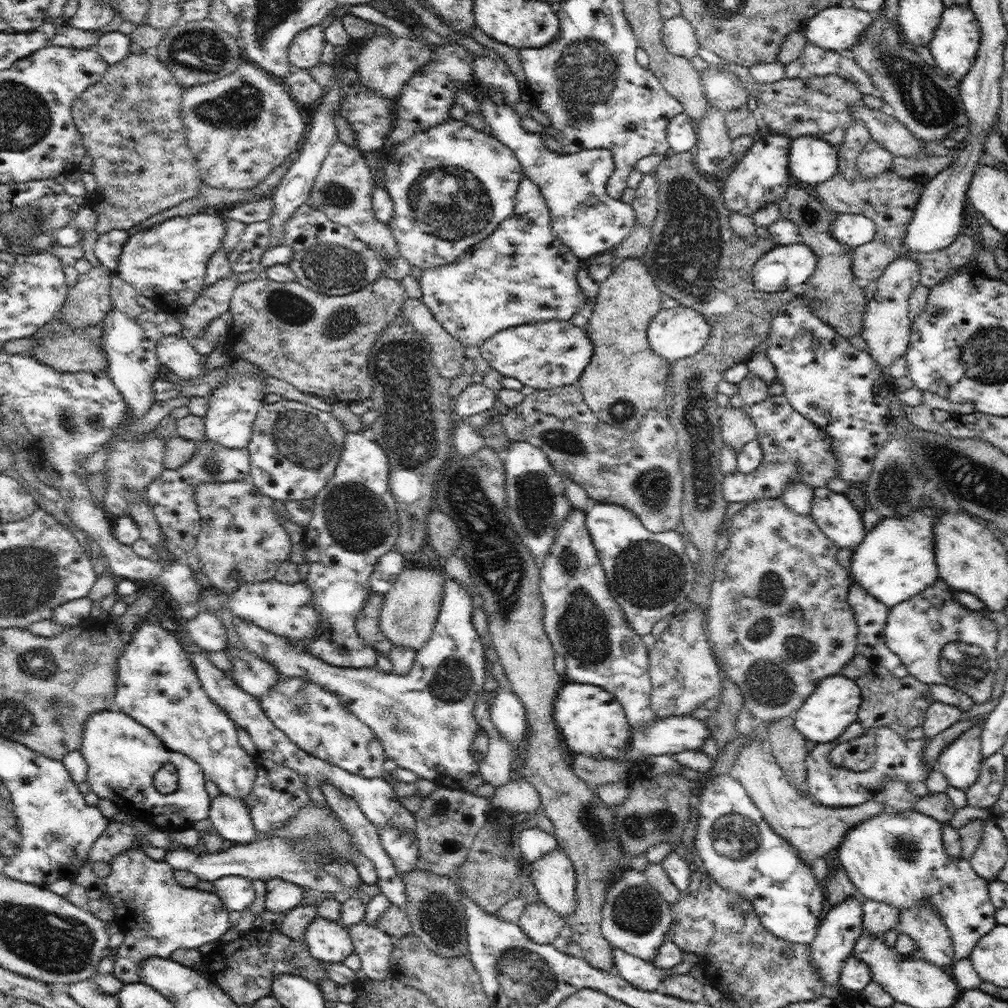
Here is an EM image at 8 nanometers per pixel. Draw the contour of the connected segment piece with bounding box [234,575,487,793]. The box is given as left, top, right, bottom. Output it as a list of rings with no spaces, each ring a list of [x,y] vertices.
[[[445,575],[444,599],[431,638],[421,652],[416,652],[412,668],[404,676],[399,676],[393,671],[386,673],[378,668],[337,667],[322,661],[308,651],[302,653],[294,649],[286,638],[265,631],[250,620],[235,617],[234,623],[239,640],[246,644],[250,652],[270,662],[280,672],[280,677],[304,677],[336,693],[336,697],[372,730],[381,741],[386,758],[392,759],[398,768],[410,770],[416,773],[418,778],[432,780],[436,787],[472,793],[484,783],[479,774],[479,763],[474,761],[472,751],[481,730],[475,720],[474,710],[478,696],[486,684],[484,665],[487,661],[484,657],[482,640],[472,625],[472,610],[474,610],[472,597],[466,588],[450,575]]]

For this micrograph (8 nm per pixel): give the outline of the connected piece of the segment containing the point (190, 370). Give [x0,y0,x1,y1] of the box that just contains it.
[156,334,208,382]

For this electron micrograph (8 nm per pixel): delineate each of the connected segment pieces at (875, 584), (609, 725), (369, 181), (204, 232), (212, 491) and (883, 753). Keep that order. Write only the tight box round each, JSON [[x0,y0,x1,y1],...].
[[850,508,940,607],[553,681,631,759],[309,140,399,278],[113,211,224,314],[194,479,292,592],[805,721,931,807]]

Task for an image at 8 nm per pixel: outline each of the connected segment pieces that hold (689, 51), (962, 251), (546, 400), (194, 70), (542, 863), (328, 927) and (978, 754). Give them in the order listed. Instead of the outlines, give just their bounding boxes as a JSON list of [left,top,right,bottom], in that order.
[[662,14,700,59],[902,234,978,289],[502,386,684,533],[154,17,245,88],[530,845,576,918],[305,915,354,963],[934,718,984,790]]

